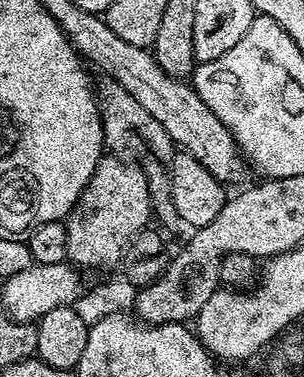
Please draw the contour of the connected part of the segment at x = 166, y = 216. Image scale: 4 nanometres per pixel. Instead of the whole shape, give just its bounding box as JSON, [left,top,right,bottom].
[98,77,177,222]

